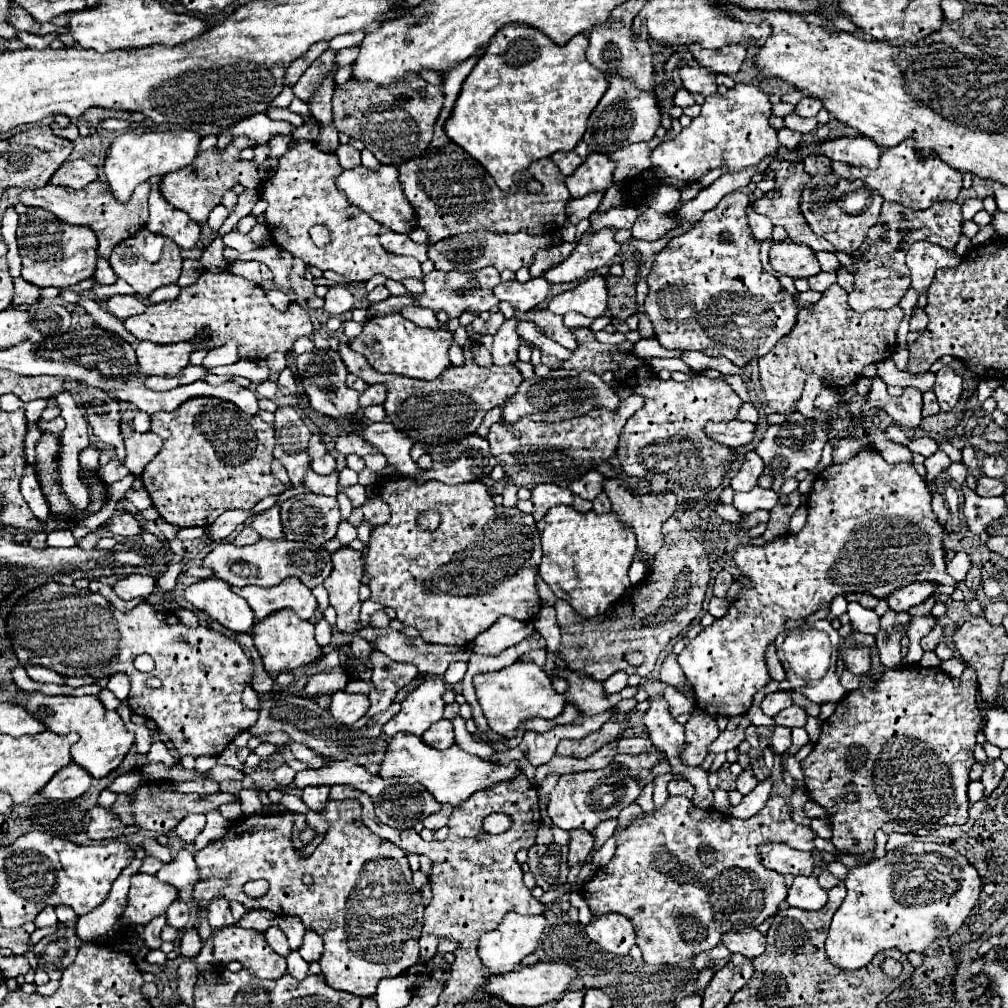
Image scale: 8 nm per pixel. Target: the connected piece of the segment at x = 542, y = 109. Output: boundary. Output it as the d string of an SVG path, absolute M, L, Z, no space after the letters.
M504 26L494 34L486 52L464 80L454 110L444 122L444 132L452 142L476 158L502 190L520 190L516 176L526 174L534 160L552 156L558 150L572 150L582 140L590 112L608 90L604 72L596 70L586 60L586 46L588 38L584 34L576 34L564 46L558 46L540 30L528 26Z

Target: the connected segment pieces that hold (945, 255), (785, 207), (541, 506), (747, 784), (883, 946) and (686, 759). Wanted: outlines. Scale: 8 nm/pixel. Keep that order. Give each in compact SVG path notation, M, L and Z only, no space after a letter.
M914 242L906 254L906 264L912 272L912 288L922 292L932 284L934 272L938 268L954 268L962 262L962 256L950 252L932 242Z
M780 160L780 162L772 162L770 168L788 168L788 186L778 186L770 192L766 192L762 198L754 200L754 210L758 214L764 214L772 220L772 224L778 224L782 226L786 232L788 232L788 238L792 242L804 242L806 246L810 246L812 250L828 250L828 252L836 252L836 248L824 238L824 236L818 236L812 232L812 228L808 226L808 222L804 220L804 216L800 214L800 194L802 190L806 188L808 180L812 178L810 174L804 172L804 164L802 162L788 162L788 160Z
M540 484L540 486L534 486L532 490L532 504L534 504L534 510L532 510L532 516L536 522L540 522L544 518L544 514L552 508L552 506L558 506L558 504L566 504L570 506L572 504L572 492L570 490L564 490L556 484Z
M744 768L742 774L738 776L736 790L738 790L740 794L748 794L756 784L758 784L758 780L756 780L756 776L754 776L754 770L752 770L752 768Z
M910 842L910 844L902 846L902 850L890 850L890 852L886 852L886 856L880 858L880 860L872 860L872 862L868 862L866 866L850 868L850 870L848 870L848 876L846 876L846 880L844 880L844 884L846 884L848 894L846 894L844 902L840 904L840 908L834 912L832 924L830 924L830 930L828 930L828 938L826 938L826 942L824 942L824 948L826 948L826 954L828 954L830 962L832 962L834 966L842 968L842 970L858 970L858 968L866 966L878 952L888 950L888 948L898 948L898 950L904 952L904 954L908 954L908 952L912 952L912 950L914 950L914 952L924 952L924 950L930 946L932 940L944 938L944 936L952 936L952 934L962 926L964 918L966 918L966 916L970 914L970 910L976 906L976 902L978 902L978 898L980 898L980 892L982 892L982 880L980 880L976 868L974 868L962 854L958 854L954 848L944 846L944 844L934 844L934 842Z
M692 714L686 722L686 750L680 754L682 762L697 767L706 758L708 746L718 738L720 730L716 726L714 716L710 714Z

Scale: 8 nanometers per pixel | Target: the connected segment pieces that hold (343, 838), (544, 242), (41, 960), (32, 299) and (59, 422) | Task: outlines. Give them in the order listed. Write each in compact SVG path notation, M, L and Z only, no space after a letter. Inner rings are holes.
M328 800L318 814L328 822L328 830L322 842L310 856L300 856L292 846L292 826L296 812L280 814L252 814L230 824L226 836L210 842L196 852L196 866L200 882L194 888L194 900L200 906L208 906L214 896L226 896L228 900L242 902L248 910L264 908L278 916L298 916L306 928L318 932L324 940L324 952L320 958L322 976L336 988L356 996L374 996L376 984L386 976L398 976L418 962L418 938L422 930L424 904L418 888L412 884L412 870L406 854L392 842L372 834L360 818L362 804L358 800ZM264 878L270 888L260 898L244 894L242 886L248 880Z
M476 230L458 234L446 240L440 240L428 248L428 258L434 262L436 270L458 270L458 272L472 272L486 266L494 266L498 272L504 268L516 272L520 266L530 266L534 260L534 254L542 248L548 248L552 242L552 236L530 236L526 232L516 234L494 234L488 230Z
M58 924L58 928L52 934L44 936L34 946L38 966L50 976L50 982L46 986L38 986L38 992L42 996L50 996L58 988L60 976L62 976L64 968L68 968L74 962L80 944L82 944L82 940L78 938L74 926Z
M21 276L14 279L16 287L14 289L14 300L10 304L10 308L24 308L24 306L35 303L40 296L40 288L36 285L26 282Z
M58 416L50 422L44 422L43 420L39 420L39 422L40 430L44 430L44 432L54 432L56 436L60 436L62 430L65 428L65 420L61 416Z

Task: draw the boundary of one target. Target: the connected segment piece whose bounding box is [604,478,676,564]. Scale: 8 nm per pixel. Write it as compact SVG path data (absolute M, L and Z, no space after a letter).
M608 478L604 482L604 492L608 494L610 502L612 502L612 510L618 514L618 518L626 524L630 524L636 532L636 538L638 538L638 550L642 554L646 554L646 564L652 562L652 556L660 550L662 546L662 532L660 532L660 526L664 524L666 518L670 518L676 510L676 496L672 492L668 494L634 494L632 490L624 488L622 482L618 478Z

